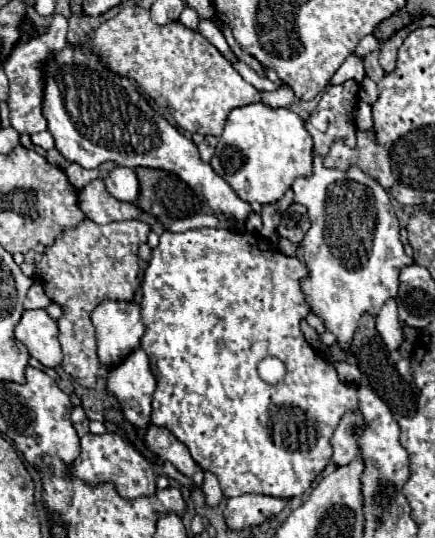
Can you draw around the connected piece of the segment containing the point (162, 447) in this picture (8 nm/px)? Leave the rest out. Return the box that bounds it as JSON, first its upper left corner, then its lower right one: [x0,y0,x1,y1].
[146,427,202,487]

